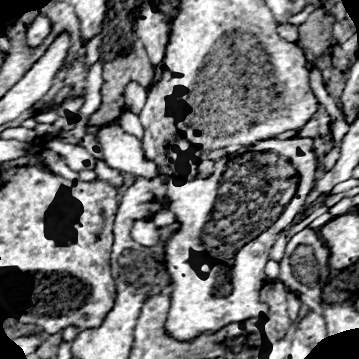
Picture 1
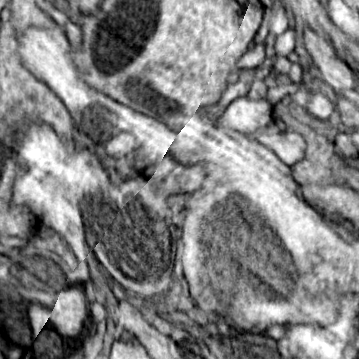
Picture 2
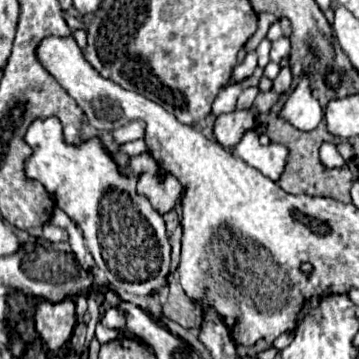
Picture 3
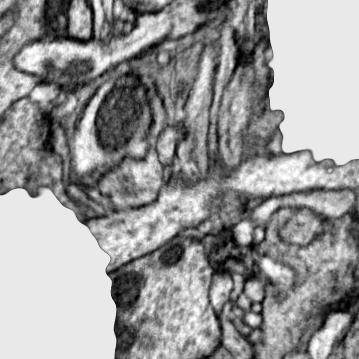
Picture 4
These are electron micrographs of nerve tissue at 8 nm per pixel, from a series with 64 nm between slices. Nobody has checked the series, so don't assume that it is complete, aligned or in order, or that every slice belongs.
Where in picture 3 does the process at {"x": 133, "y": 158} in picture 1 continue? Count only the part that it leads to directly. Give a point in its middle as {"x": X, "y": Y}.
{"x": 229, "y": 130}

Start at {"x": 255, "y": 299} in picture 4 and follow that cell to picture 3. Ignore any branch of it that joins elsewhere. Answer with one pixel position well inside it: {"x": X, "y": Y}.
{"x": 282, "y": 83}

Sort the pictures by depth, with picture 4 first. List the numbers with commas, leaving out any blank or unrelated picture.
4, 3, 2, 1

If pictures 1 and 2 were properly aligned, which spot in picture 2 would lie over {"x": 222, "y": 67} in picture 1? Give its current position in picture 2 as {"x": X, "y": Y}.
{"x": 266, "y": 255}

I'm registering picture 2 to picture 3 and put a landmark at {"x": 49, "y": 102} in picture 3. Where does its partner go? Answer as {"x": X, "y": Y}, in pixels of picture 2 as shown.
{"x": 45, "y": 115}

